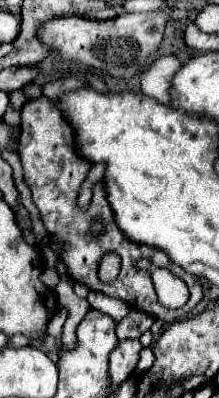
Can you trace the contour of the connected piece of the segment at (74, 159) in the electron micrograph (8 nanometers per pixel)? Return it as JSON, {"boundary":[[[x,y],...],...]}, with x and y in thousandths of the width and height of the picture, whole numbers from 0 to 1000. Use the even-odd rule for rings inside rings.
{"boundary":[[[192,239],[192,244],[174,244],[174,249],[155,249],[155,254],[137,254],[100,269],[82,389],[91,389],[91,405],[100,405],[110,455],[146,480],[146,505],[174,520],[183,550],[192,550],[210,580],[228,585],[228,595],[247,595],[256,606],[283,611],[283,656],[311,676],[311,691],[338,706],[384,711],[411,731],[447,731],[447,736],[557,751],[594,771],[667,781],[667,786],[740,802],[749,812],[795,812],[813,802],[840,802],[840,791],[858,791],[858,781],[922,751],[922,716],[913,716],[904,696],[886,696],[886,691],[849,686],[831,671],[795,666],[749,631],[721,631],[712,621],[685,621],[685,616],[658,616],[658,611],[594,606],[539,575],[539,565],[521,555],[511,520],[484,505],[484,480],[475,480],[466,455],[429,460],[429,470],[420,470],[429,500],[402,515],[402,525],[356,520],[347,500],[356,500],[365,470],[374,470],[374,460],[384,460],[384,450],[393,450],[420,415],[356,384],[338,319],[301,304],[301,294],[283,289],[283,274],[265,274],[265,259],[247,249],[219,249],[219,244]],[[438,545],[457,545],[484,565],[475,590],[447,595],[447,601],[411,590],[411,560]],[[493,636],[530,636],[548,646],[548,686],[521,706],[475,711],[466,701],[447,701],[447,666]],[[648,646],[685,651],[712,671],[776,676],[804,696],[822,696],[858,716],[868,751],[849,756],[840,771],[758,776],[721,761],[685,681],[621,671],[621,656],[648,651]]]}

